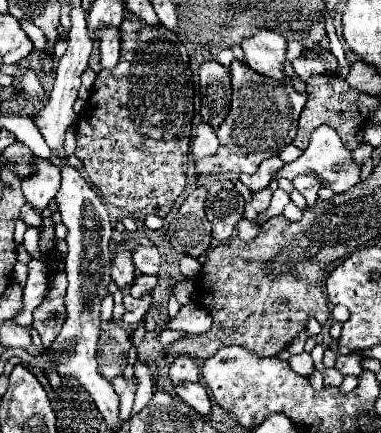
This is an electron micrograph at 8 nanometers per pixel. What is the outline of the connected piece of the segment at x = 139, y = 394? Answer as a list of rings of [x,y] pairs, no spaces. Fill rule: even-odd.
[[[135,361],[133,363],[133,369],[135,369],[135,377],[137,377],[137,390],[135,393],[135,405],[132,408],[132,415],[135,415],[146,407],[147,403],[153,397],[153,377],[151,377],[151,371],[149,367],[143,363],[143,361]]]

